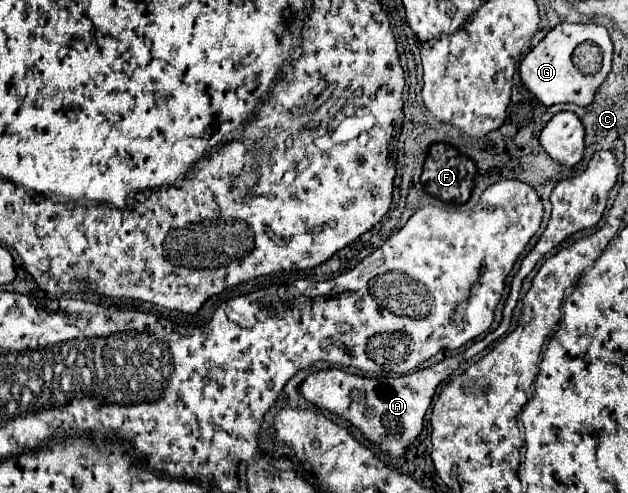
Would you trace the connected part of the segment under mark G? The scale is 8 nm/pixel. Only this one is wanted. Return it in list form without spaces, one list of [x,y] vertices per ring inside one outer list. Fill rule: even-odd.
[[[560,23],[556,25],[520,63],[520,77],[526,83],[528,91],[532,91],[544,105],[556,105],[556,103],[574,103],[580,107],[586,107],[594,101],[594,93],[598,87],[606,81],[606,77],[612,71],[612,41],[602,25],[578,25],[578,23]],[[594,41],[604,51],[602,69],[596,75],[582,75],[570,61],[572,51],[584,43]]]

